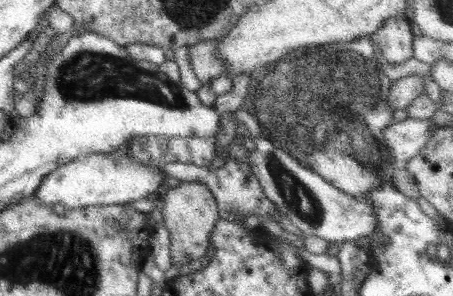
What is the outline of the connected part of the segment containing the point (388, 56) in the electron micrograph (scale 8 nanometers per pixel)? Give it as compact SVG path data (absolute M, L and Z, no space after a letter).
M408 16L387 18L384 24L371 34L371 40L378 44L381 54L390 64L402 64L413 56L413 35Z

